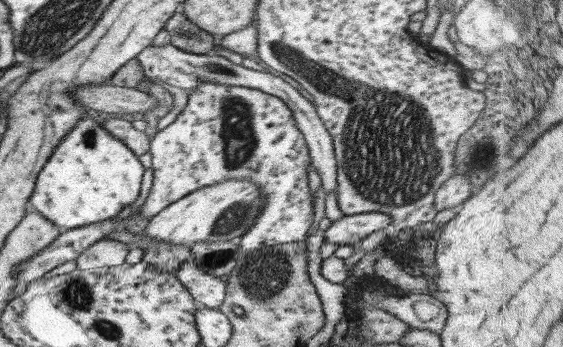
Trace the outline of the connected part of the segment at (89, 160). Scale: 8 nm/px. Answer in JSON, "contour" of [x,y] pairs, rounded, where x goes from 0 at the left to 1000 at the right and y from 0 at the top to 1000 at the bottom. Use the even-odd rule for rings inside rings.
{"contour":[[[155,329],[140,343],[133,369],[112,392],[112,403],[98,421],[94,444],[87,450],[87,461],[80,467],[66,507],[60,550],[55,571],[50,573],[50,585],[53,602],[69,611],[98,648],[114,657],[115,666],[155,651],[201,628],[222,594],[236,588],[249,559],[254,499],[258,499],[258,487],[245,450],[218,406],[185,372],[181,354],[176,354],[169,337]]]}

